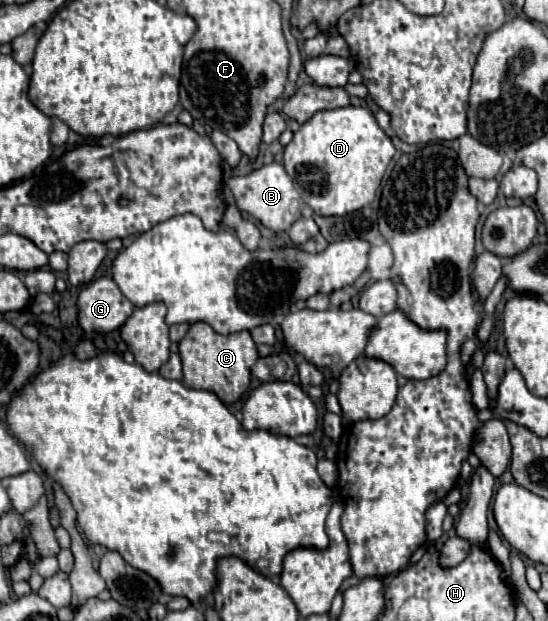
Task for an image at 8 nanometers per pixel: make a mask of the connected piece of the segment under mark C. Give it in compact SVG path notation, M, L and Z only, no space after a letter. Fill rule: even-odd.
M195 323L187 331L187 337L179 343L179 355L183 361L183 383L191 389L211 389L227 405L245 395L251 385L251 367L259 357L249 331L219 335L207 323Z

